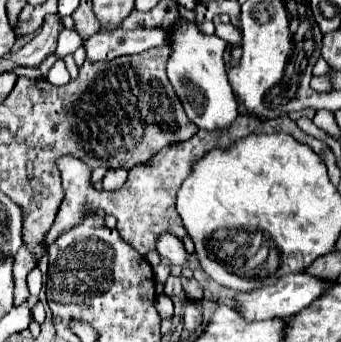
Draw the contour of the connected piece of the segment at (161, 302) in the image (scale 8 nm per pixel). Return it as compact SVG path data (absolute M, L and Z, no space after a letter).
M160 293L160 295L156 297L156 309L158 309L158 313L160 313L162 319L172 317L174 307L172 307L172 301L170 301L170 297L168 297L166 293Z

